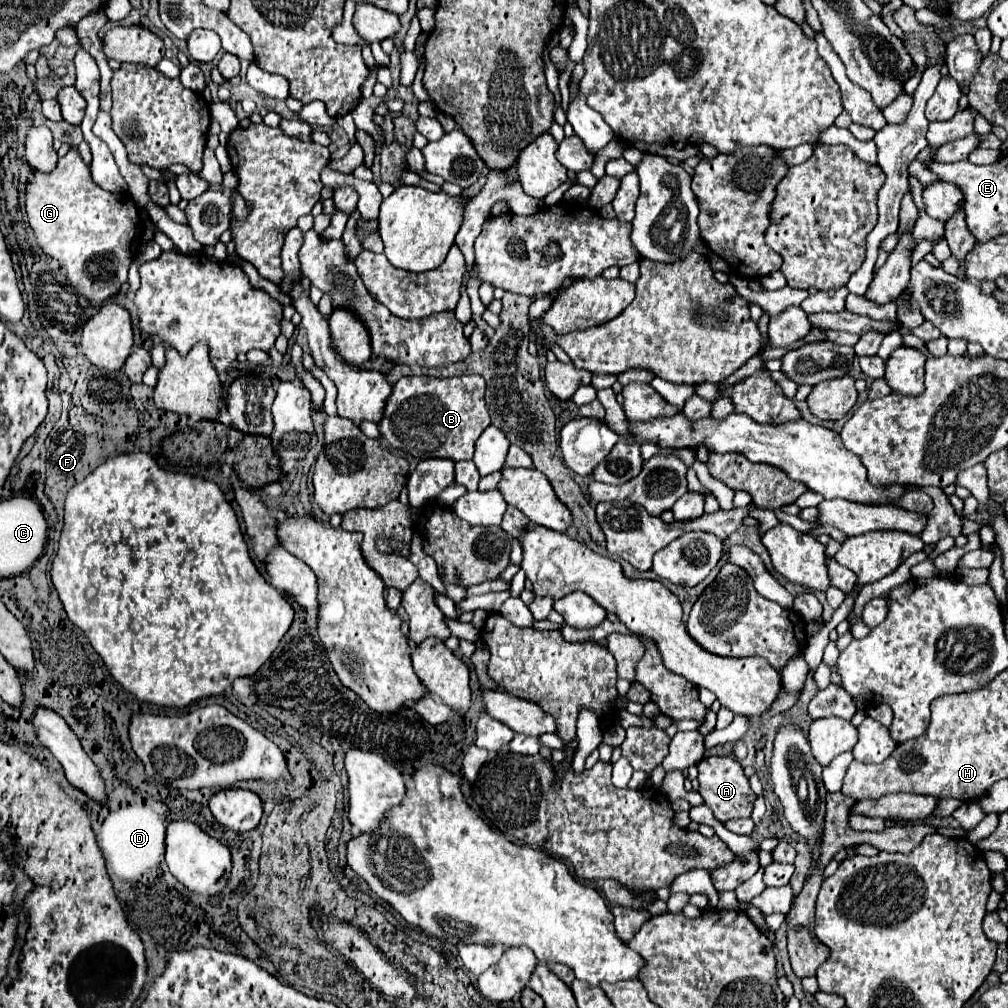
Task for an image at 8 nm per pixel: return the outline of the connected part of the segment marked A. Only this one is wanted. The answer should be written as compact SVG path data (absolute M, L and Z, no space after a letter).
M707 757L697 763L699 769L699 793L705 799L705 805L713 811L715 819L725 823L727 819L749 817L753 811L753 801L757 799L749 787L747 777L743 775L743 767L733 757Z

